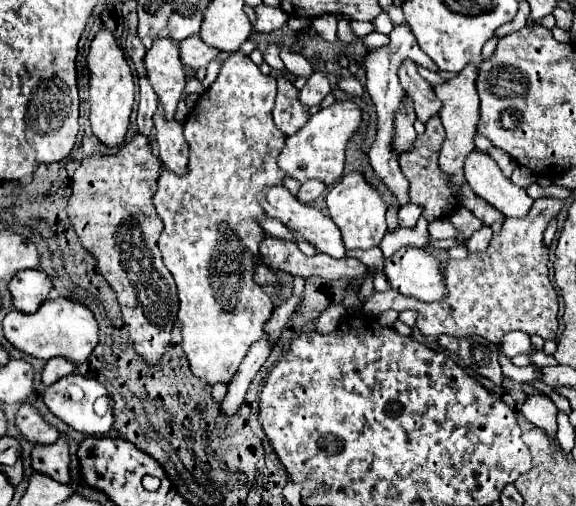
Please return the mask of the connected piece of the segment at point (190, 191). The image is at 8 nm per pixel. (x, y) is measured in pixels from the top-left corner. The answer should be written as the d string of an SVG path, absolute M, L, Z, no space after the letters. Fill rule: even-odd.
M232 53L228 59L222 61L218 79L210 85L210 89L206 93L202 93L202 97L196 101L196 109L190 111L190 115L186 117L186 125L184 125L184 137L188 137L188 145L190 145L190 161L188 161L188 171L184 175L176 175L174 171L162 169L160 179L158 179L158 189L152 197L154 207L160 215L160 219L164 221L164 231L158 239L158 247L162 251L164 257L164 265L168 267L168 271L172 273L176 287L178 287L178 299L180 299L180 309L178 309L178 319L182 321L182 349L190 361L190 369L196 377L206 379L208 383L218 383L218 381L230 381L232 375L238 371L244 355L248 353L250 345L254 341L258 341L264 335L264 323L270 319L274 305L270 301L270 297L262 291L262 287L254 281L254 269L258 265L264 265L264 259L260 257L260 243L266 239L266 231L260 227L260 221L266 217L260 201L258 201L258 193L264 187L274 187L274 185L284 185L284 179L288 177L284 169L280 169L278 165L278 155L284 147L286 135L274 125L272 121L272 107L274 107L274 99L276 99L276 79L272 75L262 75L260 67L242 53Z

